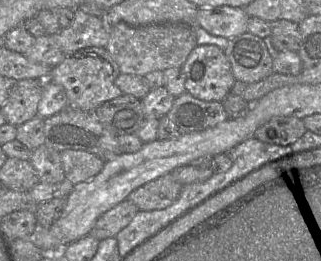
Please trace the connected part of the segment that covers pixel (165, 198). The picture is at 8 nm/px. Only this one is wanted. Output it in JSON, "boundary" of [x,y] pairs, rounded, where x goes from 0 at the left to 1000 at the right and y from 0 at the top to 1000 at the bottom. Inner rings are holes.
{"boundary":[[[517,667],[414,728],[396,762],[436,808],[508,805],[551,766],[567,716],[533,667]]]}

